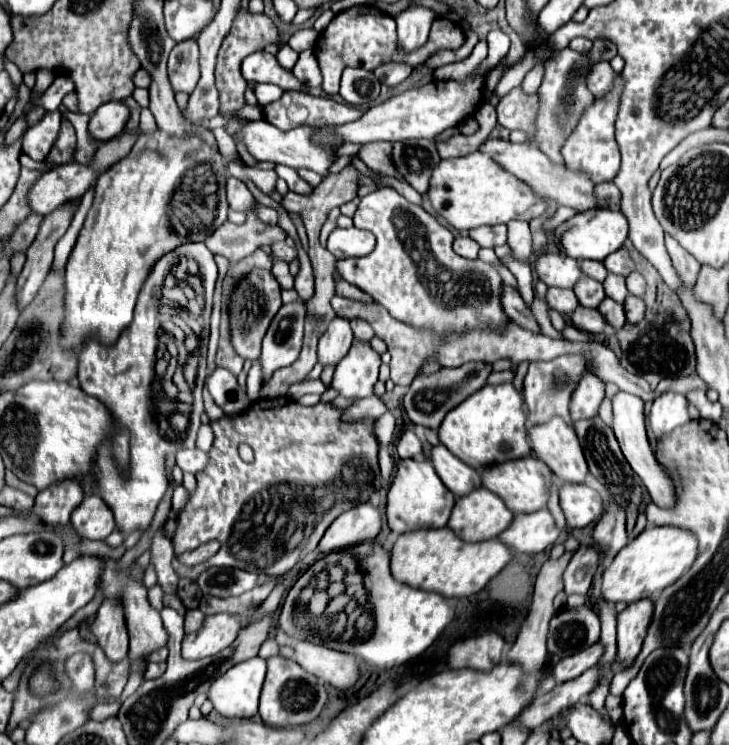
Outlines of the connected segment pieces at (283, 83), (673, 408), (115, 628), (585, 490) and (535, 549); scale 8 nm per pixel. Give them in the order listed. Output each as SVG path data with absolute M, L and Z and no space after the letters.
M257 51L253 55L249 55L243 65L241 65L243 77L247 81L255 81L255 83L275 83L279 85L283 91L301 91L303 83L299 83L291 71L285 71L275 55L265 53L265 51Z
M663 393L653 401L649 423L657 441L661 441L661 437L665 433L671 433L675 427L691 421L687 407L689 403L681 393Z
M103 601L91 631L97 637L97 643L105 651L109 661L117 663L127 659L129 655L127 627L125 627L123 611L113 601Z
M565 483L559 489L559 501L561 509L565 513L565 519L569 527L579 529L587 527L589 523L601 519L603 515L603 497L599 491L585 483Z
M541 509L529 515L515 515L509 529L497 539L509 545L515 553L541 553L557 541L559 533L549 509Z

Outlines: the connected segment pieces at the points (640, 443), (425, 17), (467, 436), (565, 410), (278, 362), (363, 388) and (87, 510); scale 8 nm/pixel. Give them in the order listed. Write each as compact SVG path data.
M619 391L613 397L613 431L615 431L615 437L621 445L625 459L629 461L633 471L641 477L641 481L647 487L653 503L659 507L673 507L675 505L675 489L673 489L669 475L657 463L657 459L649 447L647 433L645 433L645 417L643 417L643 399L641 397L635 397L635 395L629 395L623 391Z
M411 7L395 17L397 21L397 45L403 53L411 53L427 43L431 25L435 21L437 13L423 7Z
M513 383L485 385L455 409L451 409L451 413L447 413L439 427L439 439L461 461L481 471L487 465L499 461L531 455L525 421L527 417L523 411L523 397L513 387Z
M565 357L529 363L529 369L527 369L527 375L523 381L523 397L525 397L525 405L529 409L529 421L533 425L539 425L539 423L549 421L553 415L559 415L567 423L571 423L571 419L569 419L569 397L571 397L571 393L573 393L583 371L585 371L585 367L579 365L577 359L565 359Z
M299 299L295 303L283 305L271 321L259 357L263 383L267 377L271 377L271 373L291 365L299 357L303 343L303 319L305 303Z
M353 341L351 345L351 351L347 353L347 357L343 357L335 369L335 375L333 375L333 383L331 387L341 395L341 397L347 397L347 399L363 399L363 397L371 397L375 395L373 387L377 383L377 375L379 375L379 365L381 365L381 357L369 347L367 341Z
M87 495L81 501L81 505L71 513L71 525L81 537L93 541L105 541L115 529L113 513L99 495Z

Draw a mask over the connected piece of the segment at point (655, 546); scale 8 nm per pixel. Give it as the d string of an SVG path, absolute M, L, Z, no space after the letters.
M649 527L631 543L627 543L615 561L603 571L601 595L611 603L635 603L641 599L653 599L661 593L661 589L673 585L683 573L687 573L697 555L699 541L695 533L679 527Z

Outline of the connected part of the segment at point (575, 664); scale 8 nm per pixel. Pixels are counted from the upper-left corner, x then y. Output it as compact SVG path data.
M595 643L593 647L589 647L585 651L579 651L571 657L565 657L553 667L553 677L557 679L557 683L571 681L571 679L583 675L587 669L591 669L599 661L601 653L603 653L603 647L599 643Z

